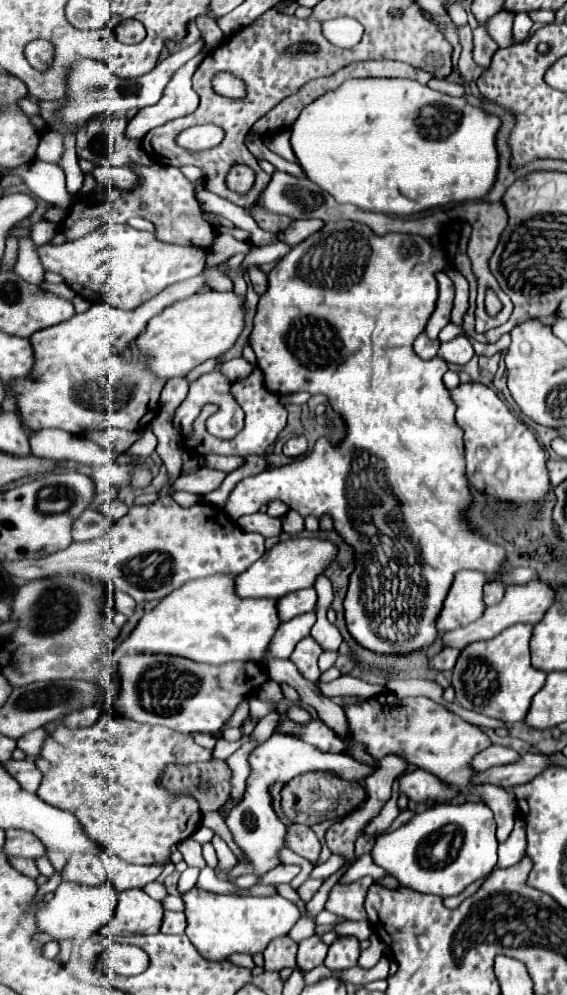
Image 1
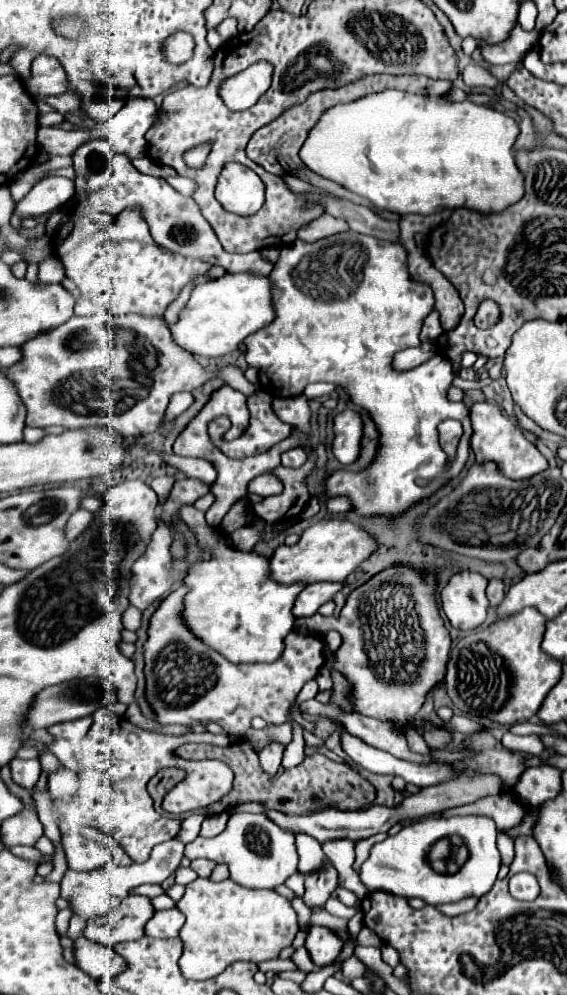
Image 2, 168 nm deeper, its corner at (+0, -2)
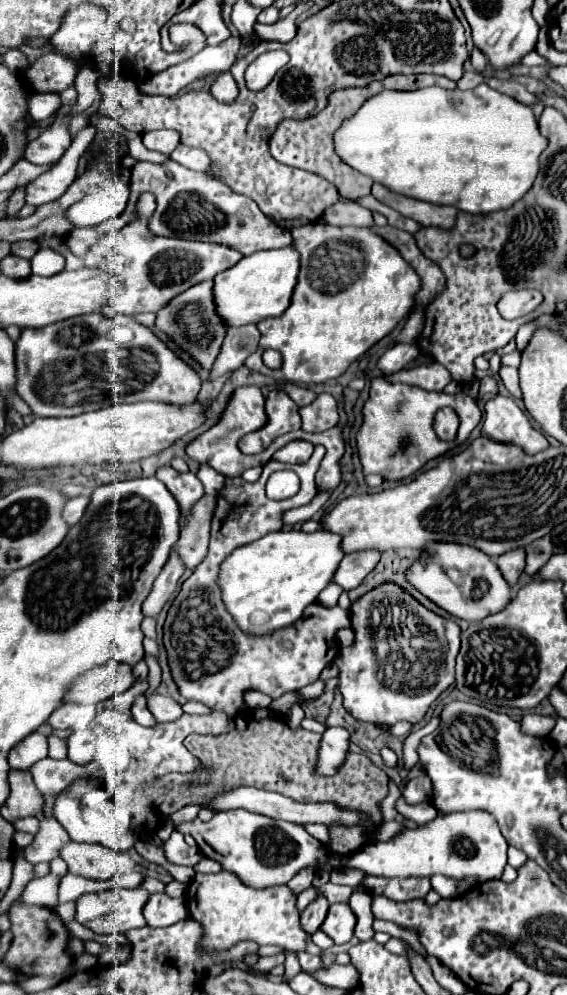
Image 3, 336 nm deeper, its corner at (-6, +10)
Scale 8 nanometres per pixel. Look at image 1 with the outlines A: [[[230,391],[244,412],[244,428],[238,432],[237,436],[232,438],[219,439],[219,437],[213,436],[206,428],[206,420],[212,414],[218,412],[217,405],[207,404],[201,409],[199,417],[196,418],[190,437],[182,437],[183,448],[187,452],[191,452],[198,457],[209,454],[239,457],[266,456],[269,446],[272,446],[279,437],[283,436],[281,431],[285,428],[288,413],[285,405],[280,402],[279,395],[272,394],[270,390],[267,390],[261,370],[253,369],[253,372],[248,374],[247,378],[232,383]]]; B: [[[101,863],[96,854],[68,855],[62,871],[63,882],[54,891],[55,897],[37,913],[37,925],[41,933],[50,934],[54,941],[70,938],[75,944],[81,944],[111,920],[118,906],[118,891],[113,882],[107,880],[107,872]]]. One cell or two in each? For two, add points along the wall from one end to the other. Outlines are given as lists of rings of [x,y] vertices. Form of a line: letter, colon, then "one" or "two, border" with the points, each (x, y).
A: one
B: two, border (106, 880), (97, 885), (63, 881)

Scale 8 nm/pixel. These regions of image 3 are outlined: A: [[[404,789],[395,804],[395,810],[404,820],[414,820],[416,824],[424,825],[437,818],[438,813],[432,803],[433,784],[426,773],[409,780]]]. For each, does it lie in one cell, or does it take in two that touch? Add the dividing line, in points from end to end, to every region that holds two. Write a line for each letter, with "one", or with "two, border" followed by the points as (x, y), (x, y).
A: two, border (401, 797), (409, 803), (431, 801)

